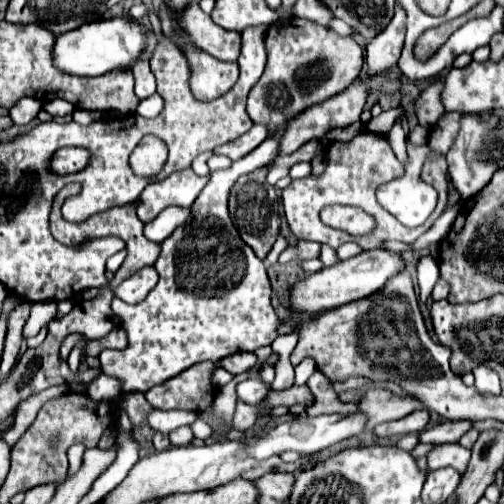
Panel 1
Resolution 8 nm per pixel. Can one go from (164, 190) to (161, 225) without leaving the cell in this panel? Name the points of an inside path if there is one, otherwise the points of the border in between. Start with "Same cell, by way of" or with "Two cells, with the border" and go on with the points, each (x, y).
Two cells, with the border (145, 223), (151, 222), (162, 210), (172, 206), (188, 207), (190, 209)

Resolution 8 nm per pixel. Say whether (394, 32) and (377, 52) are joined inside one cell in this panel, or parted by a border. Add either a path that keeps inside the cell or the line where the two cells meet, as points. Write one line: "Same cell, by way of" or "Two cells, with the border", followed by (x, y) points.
Same cell, by way of (383, 42)

